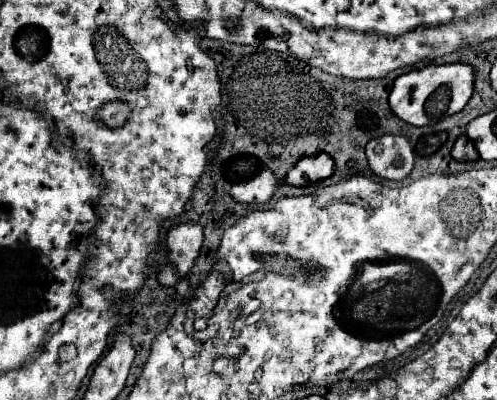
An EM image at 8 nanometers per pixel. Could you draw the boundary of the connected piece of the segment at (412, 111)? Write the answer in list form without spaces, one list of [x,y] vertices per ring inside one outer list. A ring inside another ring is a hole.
[[[461,62],[443,64],[443,66],[429,64],[421,70],[405,72],[395,80],[389,96],[389,106],[401,120],[413,126],[425,126],[425,124],[437,122],[439,118],[445,118],[463,110],[463,106],[469,102],[473,94],[473,84],[475,84],[475,72],[473,72],[473,66],[469,64],[461,64]]]

